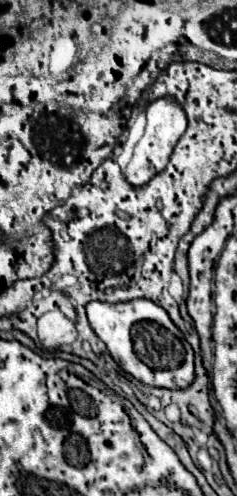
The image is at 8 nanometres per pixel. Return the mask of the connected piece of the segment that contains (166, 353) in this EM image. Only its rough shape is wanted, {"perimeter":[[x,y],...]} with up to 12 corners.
{"perimeter":[[146,298],[90,302],[92,330],[138,382],[182,390],[194,350]]}

